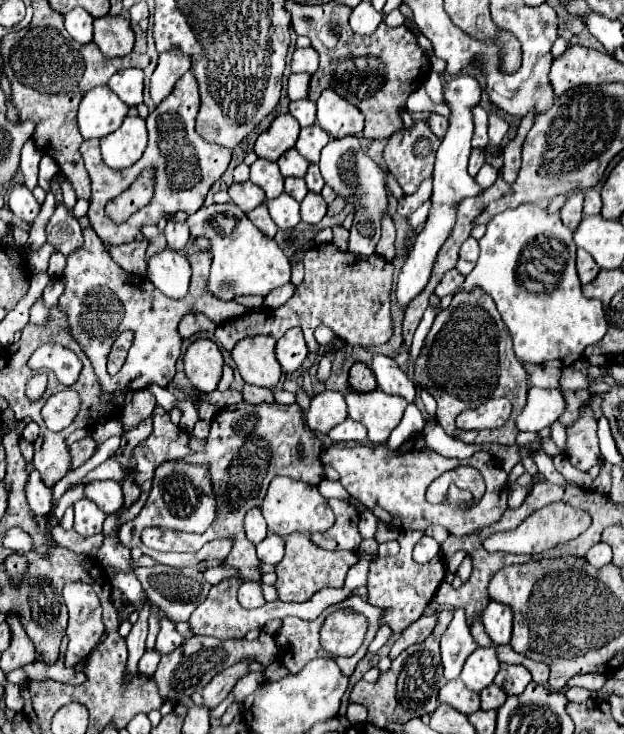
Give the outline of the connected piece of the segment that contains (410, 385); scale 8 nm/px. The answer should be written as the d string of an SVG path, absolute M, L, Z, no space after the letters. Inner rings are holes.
M374 355L374 361L370 369L376 375L378 389L390 395L400 395L408 403L414 401L416 397L416 385L414 381L398 367L398 363L386 355Z

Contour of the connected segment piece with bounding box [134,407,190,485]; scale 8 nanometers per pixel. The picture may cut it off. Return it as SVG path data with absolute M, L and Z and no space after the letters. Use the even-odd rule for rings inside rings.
M162 407L154 409L152 419L154 419L152 435L146 439L146 443L142 443L142 447L138 447L138 451L134 451L136 461L134 477L138 479L138 485L152 479L154 469L160 467L162 461L182 459L184 455L190 453L188 447L190 435L182 431L178 425L174 425L170 421L170 415Z

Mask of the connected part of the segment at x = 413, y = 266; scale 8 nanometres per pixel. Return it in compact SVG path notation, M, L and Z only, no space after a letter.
M460 75L454 77L454 81L448 81L444 85L444 103L450 107L450 125L446 131L446 137L438 149L436 155L436 167L434 167L434 193L432 193L432 209L426 221L424 231L418 235L414 249L410 251L408 259L404 261L400 275L398 275L398 289L396 289L396 297L400 301L402 307L406 307L410 303L410 299L414 299L428 283L430 279L430 271L434 265L434 259L442 247L442 243L446 241L446 237L450 235L450 227L454 225L454 207L466 199L466 197L474 197L480 195L484 191L484 187L480 187L470 175L468 175L468 157L472 151L472 135L474 135L474 121L472 121L472 109L480 103L480 95L482 95L482 87L478 81L474 81L470 75Z

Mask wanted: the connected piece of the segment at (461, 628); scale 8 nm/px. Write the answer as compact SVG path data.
M462 607L454 609L454 619L448 625L448 629L440 637L440 649L442 649L442 665L444 665L444 677L456 679L460 677L462 665L466 657L476 649L476 641L470 635L470 627L466 623L466 613Z

